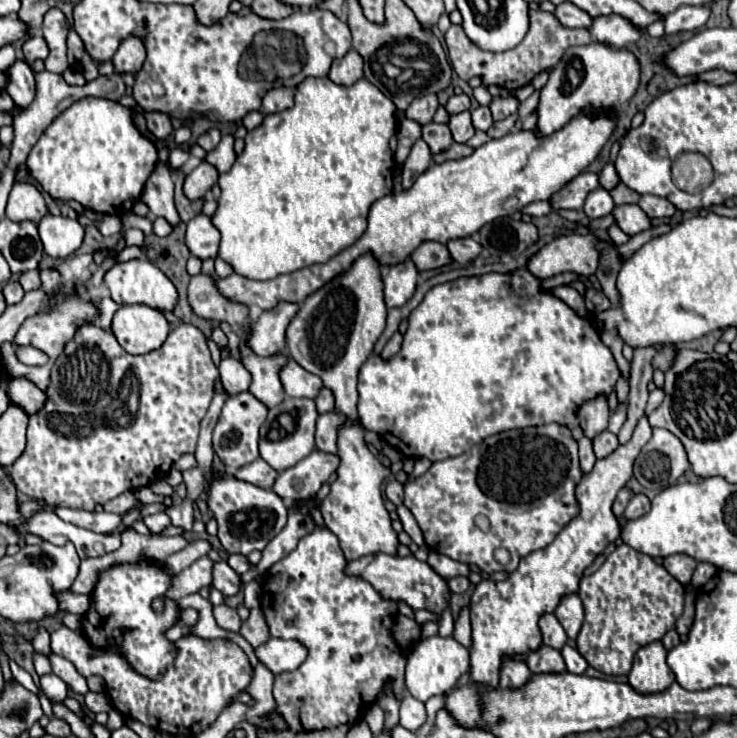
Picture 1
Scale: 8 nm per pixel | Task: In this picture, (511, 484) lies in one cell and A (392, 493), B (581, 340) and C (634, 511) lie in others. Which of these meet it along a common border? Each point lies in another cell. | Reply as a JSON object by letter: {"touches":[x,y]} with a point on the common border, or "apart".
{"A":{"touches":[403,494]},"B":{"touches":[503,431]},"C":"apart"}

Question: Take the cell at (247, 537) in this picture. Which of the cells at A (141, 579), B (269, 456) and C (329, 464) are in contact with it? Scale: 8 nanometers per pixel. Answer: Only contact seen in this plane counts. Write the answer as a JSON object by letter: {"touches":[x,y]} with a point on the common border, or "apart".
{"A":"apart","B":"apart","C":{"touches":[278,495]}}

